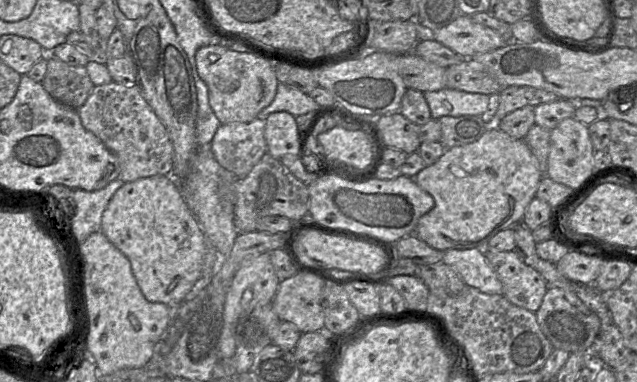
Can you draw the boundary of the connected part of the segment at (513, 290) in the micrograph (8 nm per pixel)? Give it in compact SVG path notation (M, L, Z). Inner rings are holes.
M484 250L503 287L504 295L512 304L536 312L548 290L541 274L525 264L515 251Z

